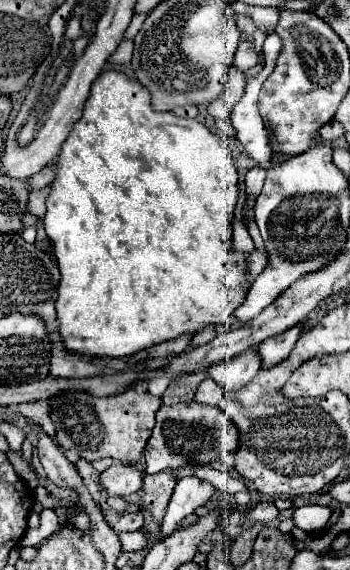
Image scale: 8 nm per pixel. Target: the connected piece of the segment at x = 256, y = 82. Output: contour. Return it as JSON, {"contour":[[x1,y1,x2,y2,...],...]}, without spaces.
{"contour":[[265,66,257,76,249,78,245,84,243,98,233,108,233,126,237,130,237,138,245,146,249,156,259,164,271,158,269,132,257,110,257,96,269,74,271,70,269,66]]}

